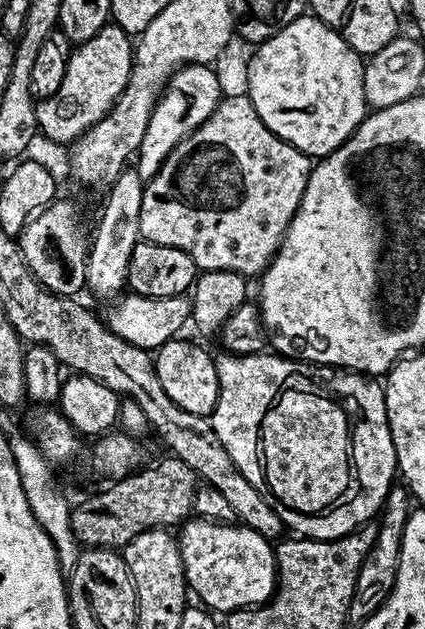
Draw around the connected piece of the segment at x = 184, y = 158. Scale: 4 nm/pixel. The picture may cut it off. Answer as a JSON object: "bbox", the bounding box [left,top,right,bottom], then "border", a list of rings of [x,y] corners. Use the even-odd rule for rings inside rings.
{"bbox":[139,93,311,276],"border":[[[244,93],[233,94],[230,98],[229,95],[222,97],[221,102],[215,108],[215,112],[211,112],[208,120],[196,126],[166,156],[163,164],[155,172],[155,176],[144,183],[143,204],[139,208],[141,238],[146,242],[163,244],[164,246],[179,248],[183,252],[187,252],[187,256],[191,256],[191,260],[197,265],[198,271],[201,272],[206,270],[230,270],[236,274],[244,274],[246,276],[252,276],[252,274],[254,276],[260,275],[265,267],[268,266],[273,255],[277,253],[277,249],[281,247],[281,237],[291,224],[291,220],[303,200],[303,192],[307,188],[310,169],[311,159],[309,155],[299,152],[299,148],[295,148],[291,144],[287,144],[279,136],[275,136],[275,132],[271,132],[271,128],[267,128],[267,124],[263,124],[263,120],[259,120],[259,112],[255,112],[255,104],[251,104],[249,97]]]}

